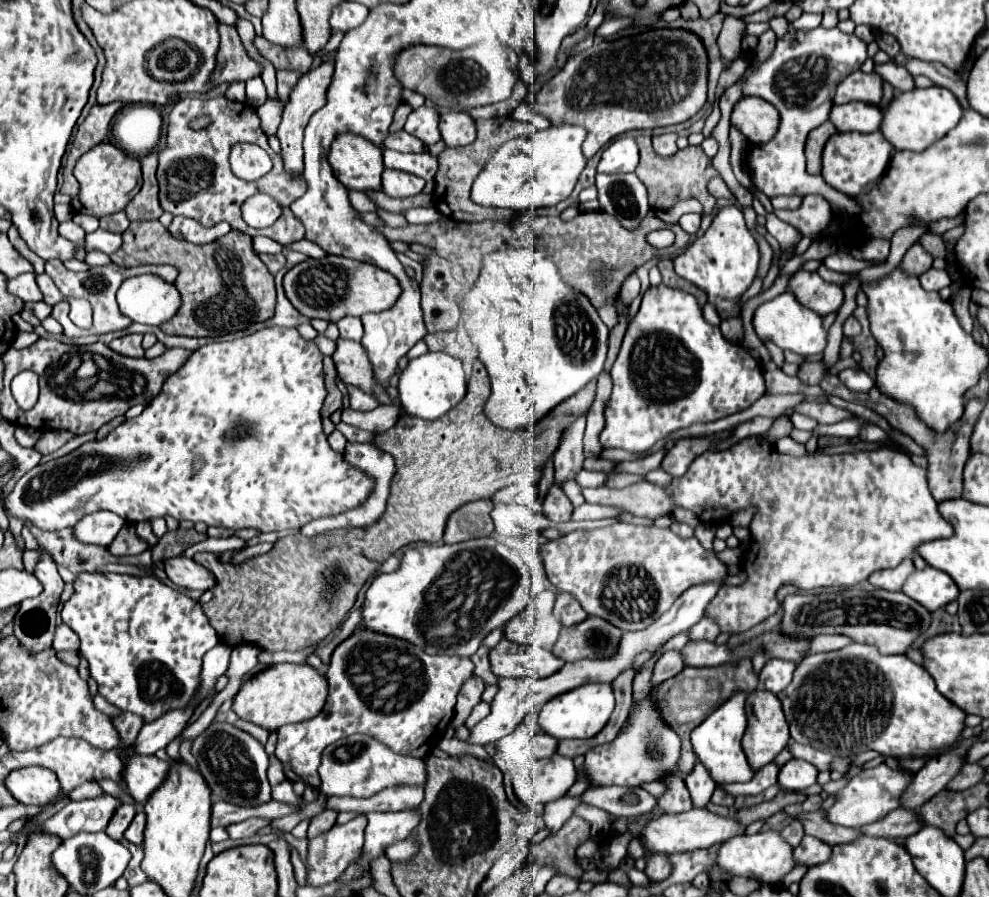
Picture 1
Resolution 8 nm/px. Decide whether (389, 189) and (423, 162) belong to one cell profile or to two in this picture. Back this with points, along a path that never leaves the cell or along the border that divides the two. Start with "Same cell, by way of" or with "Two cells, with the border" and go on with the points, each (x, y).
Two cells, with the border (385, 168), (398, 171), (405, 171), (406, 173), (416, 175), (416, 177), (421, 177), (422, 179), (425, 179), (427, 182)

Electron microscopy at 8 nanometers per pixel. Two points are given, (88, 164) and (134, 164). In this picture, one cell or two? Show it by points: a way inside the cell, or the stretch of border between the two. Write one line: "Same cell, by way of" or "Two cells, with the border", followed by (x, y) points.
Same cell, by way of (101, 174)

